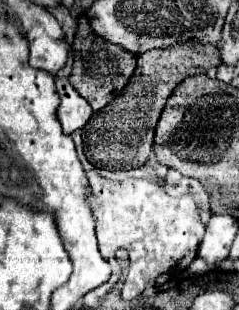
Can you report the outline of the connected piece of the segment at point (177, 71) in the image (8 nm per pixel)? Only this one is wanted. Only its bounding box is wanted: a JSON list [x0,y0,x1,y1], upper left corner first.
[82,43,220,171]

